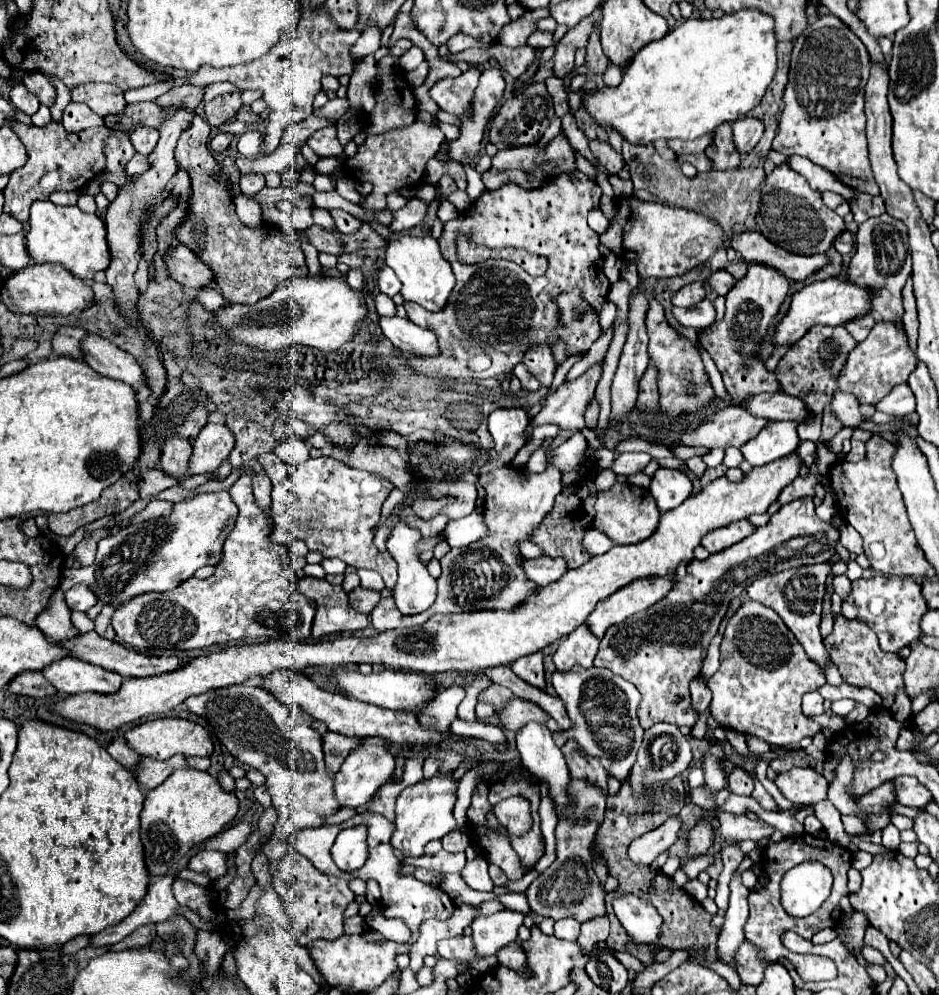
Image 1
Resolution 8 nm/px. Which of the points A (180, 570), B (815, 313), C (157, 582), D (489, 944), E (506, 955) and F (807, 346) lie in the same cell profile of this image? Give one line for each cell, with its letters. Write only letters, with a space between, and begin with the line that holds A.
A C
B
D
E
F

